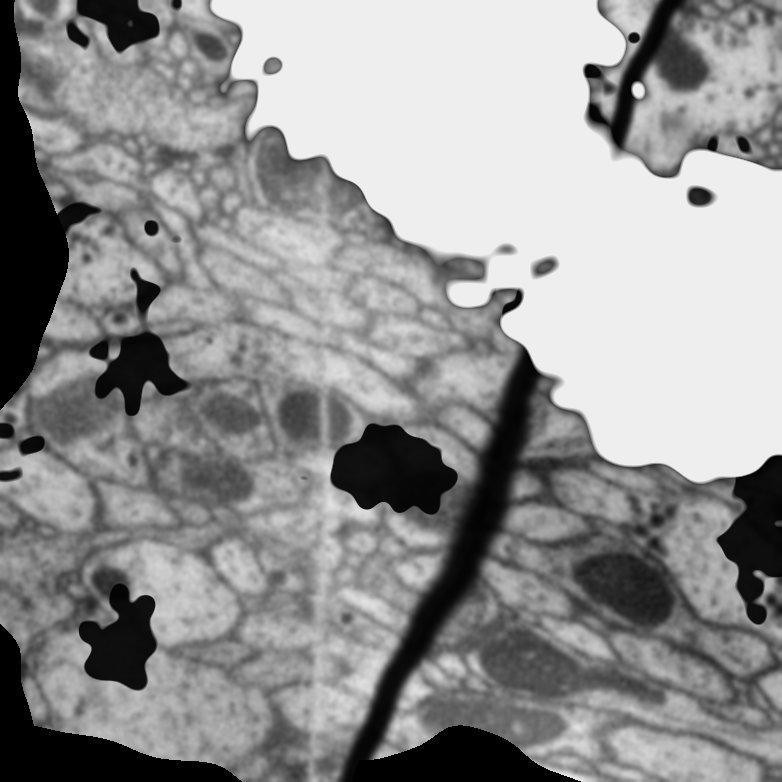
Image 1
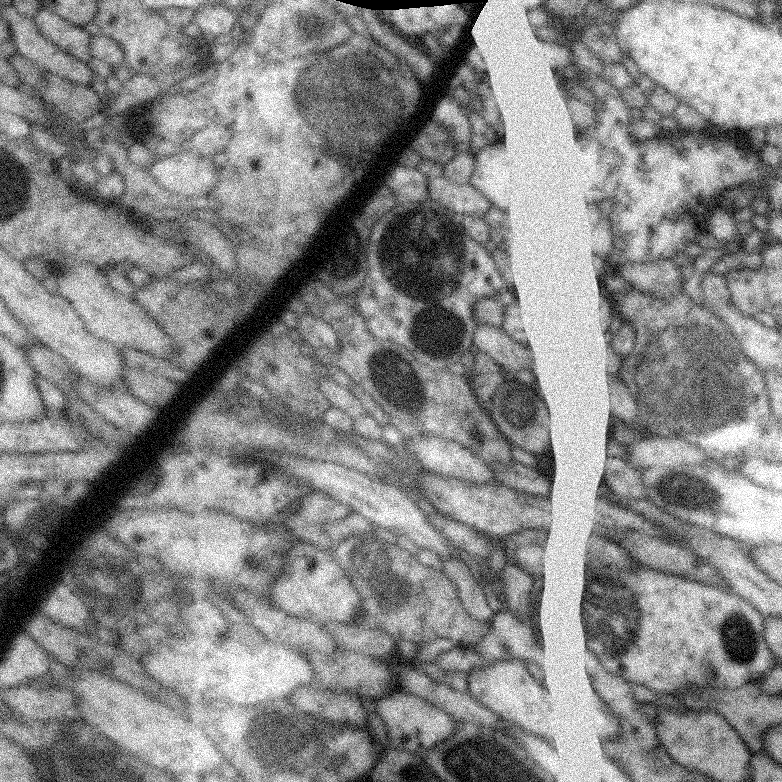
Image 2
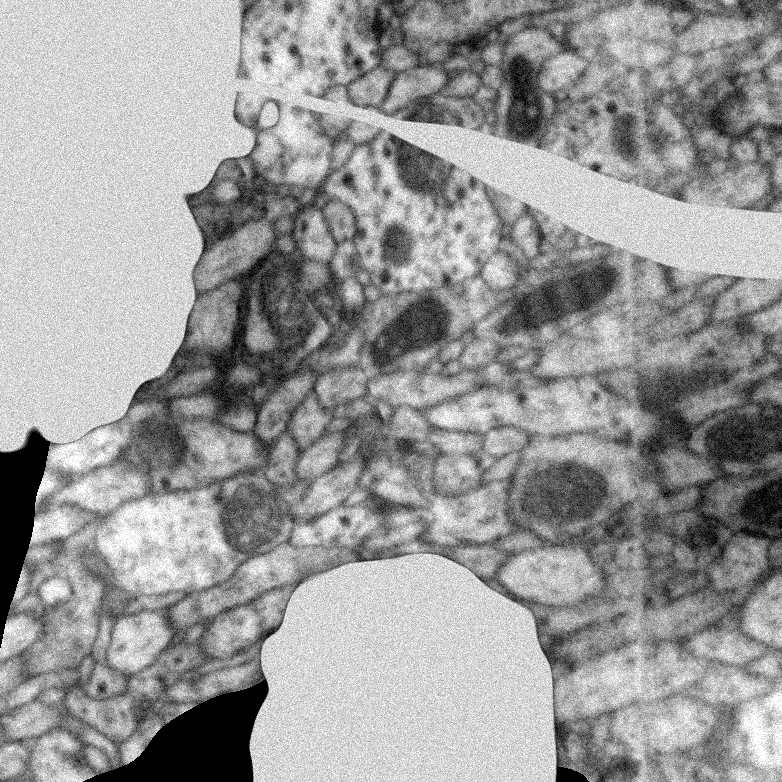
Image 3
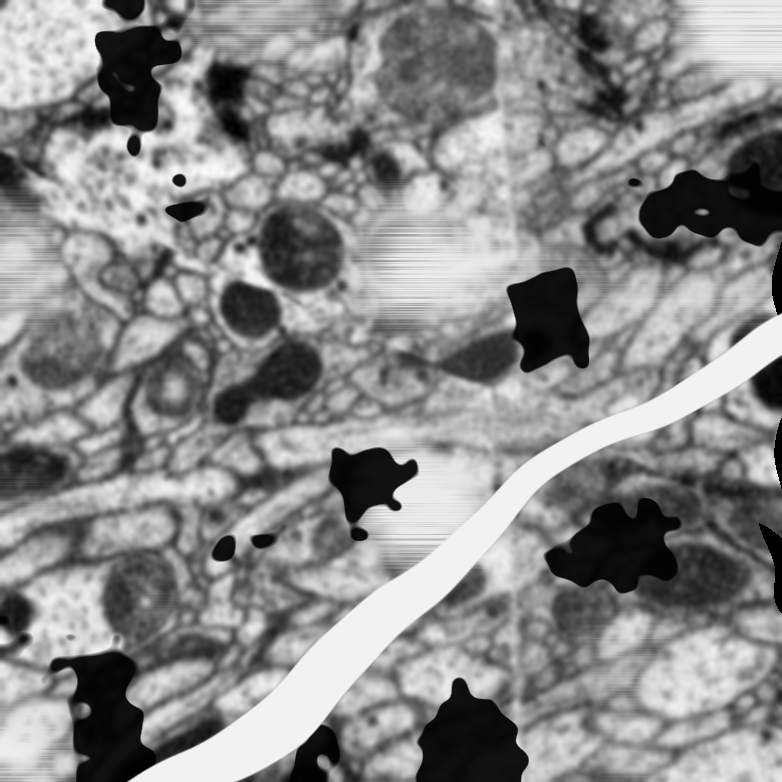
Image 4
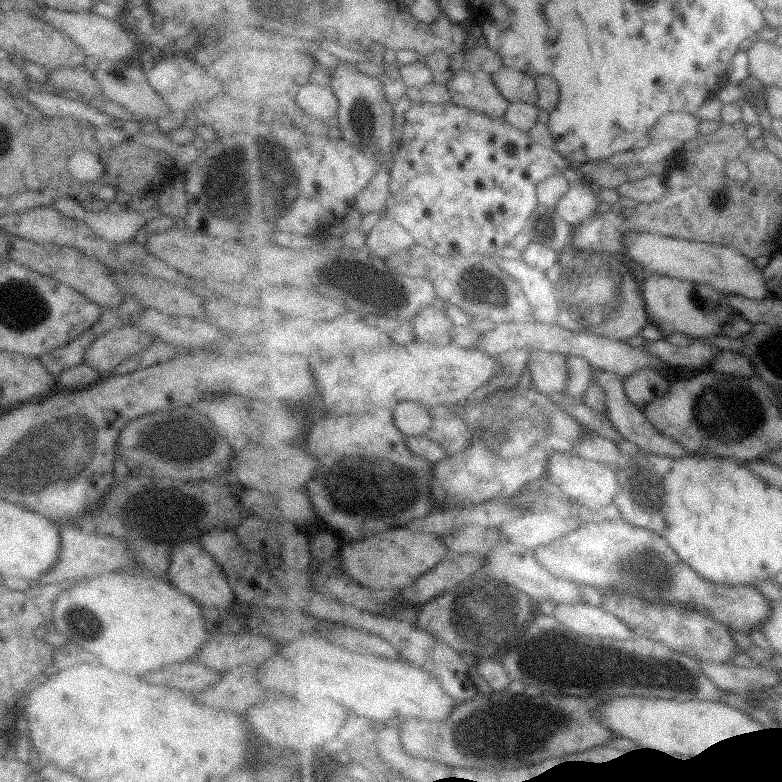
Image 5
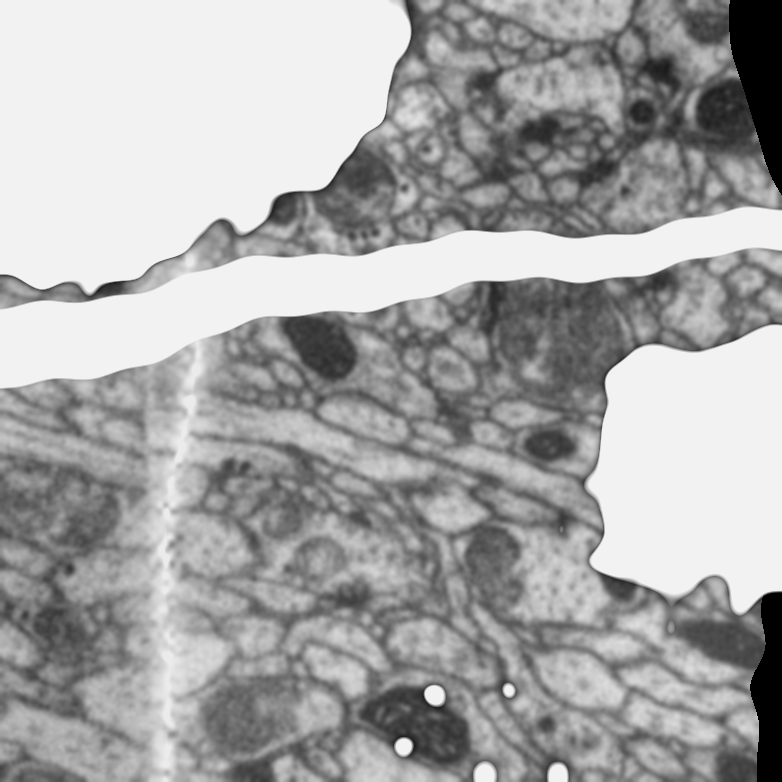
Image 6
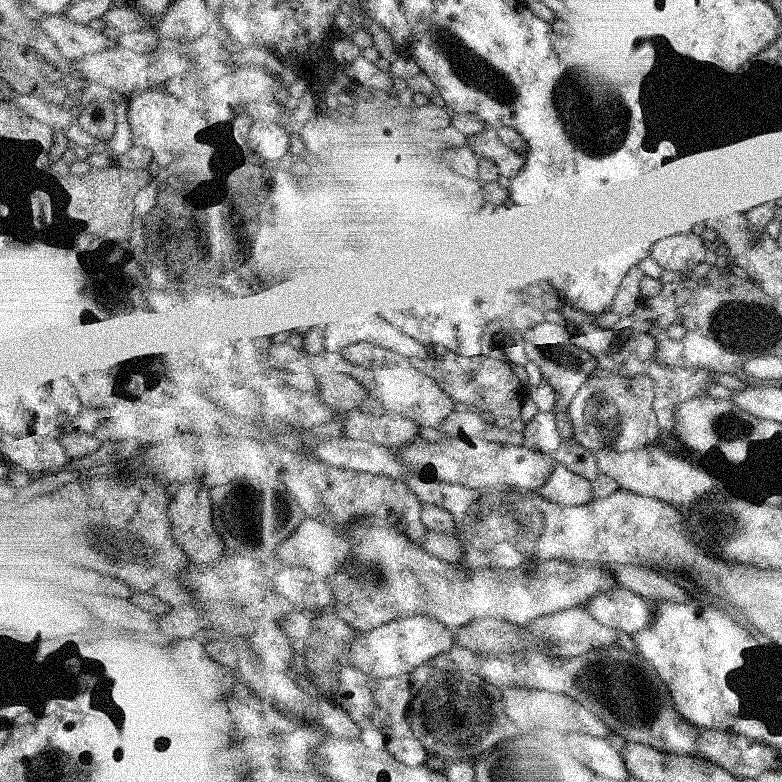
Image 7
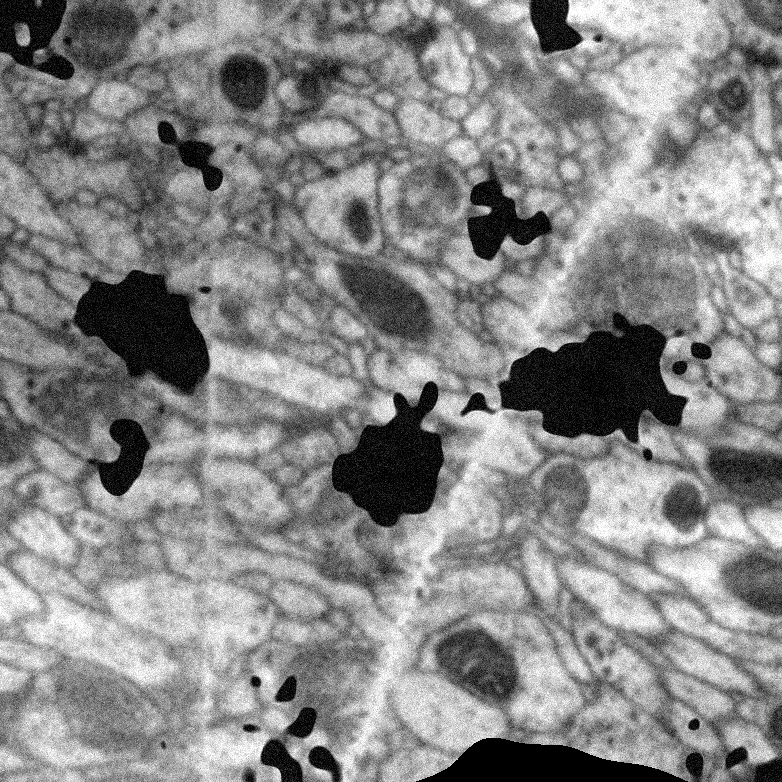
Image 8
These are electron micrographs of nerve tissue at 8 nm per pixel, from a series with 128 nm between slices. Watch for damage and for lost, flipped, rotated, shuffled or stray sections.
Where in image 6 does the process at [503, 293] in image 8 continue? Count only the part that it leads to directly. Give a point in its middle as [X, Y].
[476, 343]

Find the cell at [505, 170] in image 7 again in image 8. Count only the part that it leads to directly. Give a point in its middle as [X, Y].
[424, 124]

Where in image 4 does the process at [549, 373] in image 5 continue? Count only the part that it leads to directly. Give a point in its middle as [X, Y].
[234, 453]

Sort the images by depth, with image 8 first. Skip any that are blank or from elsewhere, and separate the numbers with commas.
8, 6, 2, 4, 3, 5, 1, 7

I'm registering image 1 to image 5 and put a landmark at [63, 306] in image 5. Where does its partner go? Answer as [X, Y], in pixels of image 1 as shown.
[115, 257]

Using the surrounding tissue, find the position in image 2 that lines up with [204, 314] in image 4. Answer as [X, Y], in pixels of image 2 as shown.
[484, 341]

